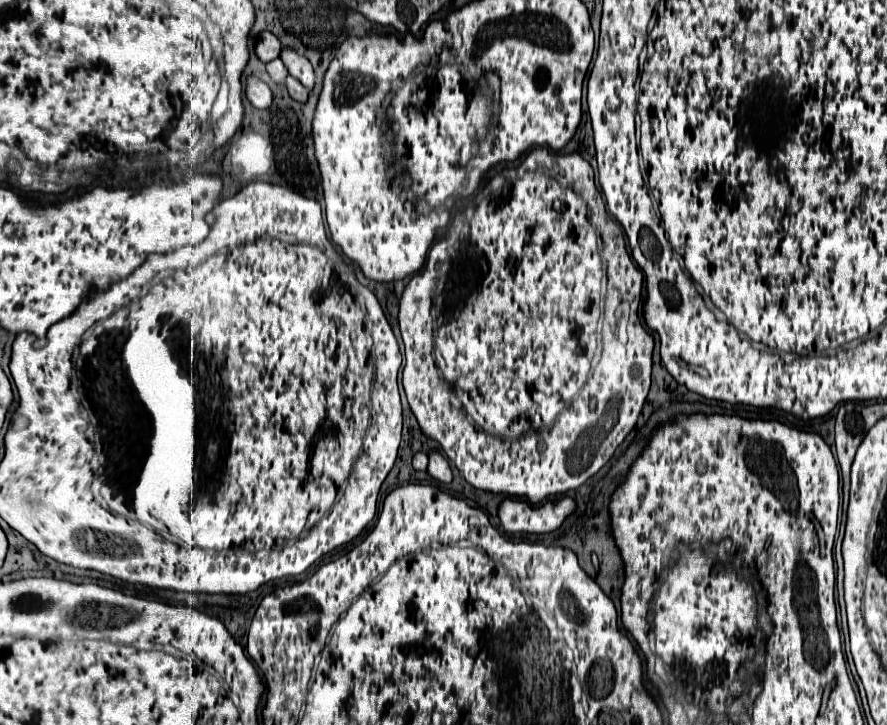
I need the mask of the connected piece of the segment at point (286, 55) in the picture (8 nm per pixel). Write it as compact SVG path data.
M285 48L281 52L281 60L283 60L283 64L287 66L287 70L289 70L289 74L293 78L297 78L305 88L313 90L313 86L315 86L315 72L313 72L311 62L305 56L297 54L295 50Z

